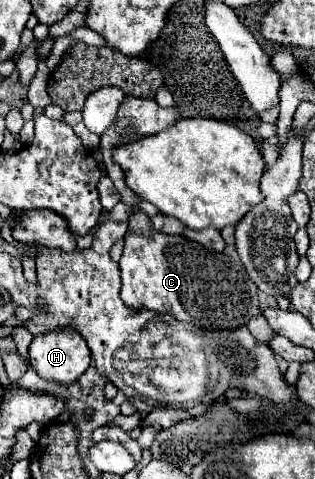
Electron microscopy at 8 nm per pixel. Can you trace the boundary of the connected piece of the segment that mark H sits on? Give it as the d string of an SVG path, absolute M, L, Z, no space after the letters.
M73 329L51 331L51 333L45 333L43 337L35 337L31 341L29 361L41 379L53 381L59 385L71 385L87 371L87 367L91 363L91 353L87 349L87 343L83 341L83 337L77 331L73 331Z

